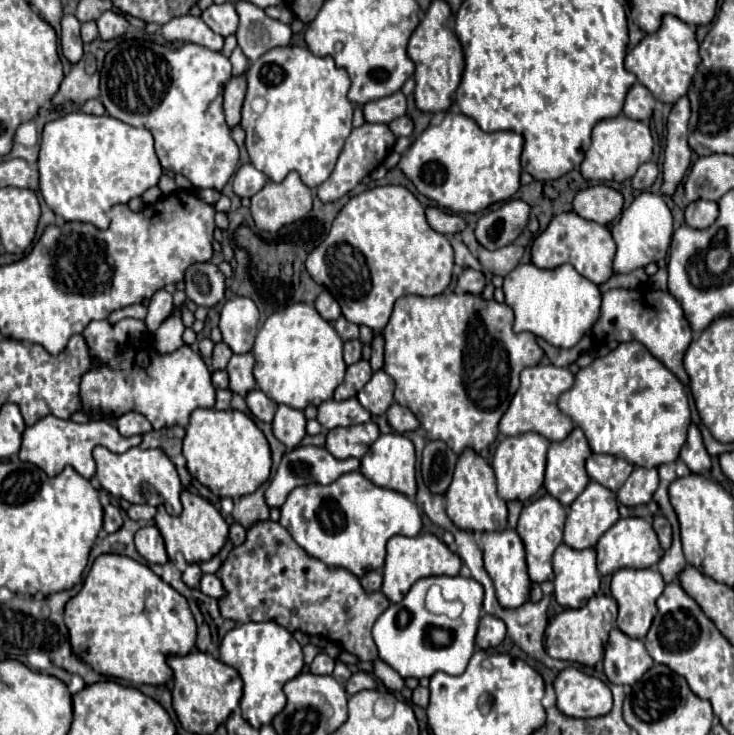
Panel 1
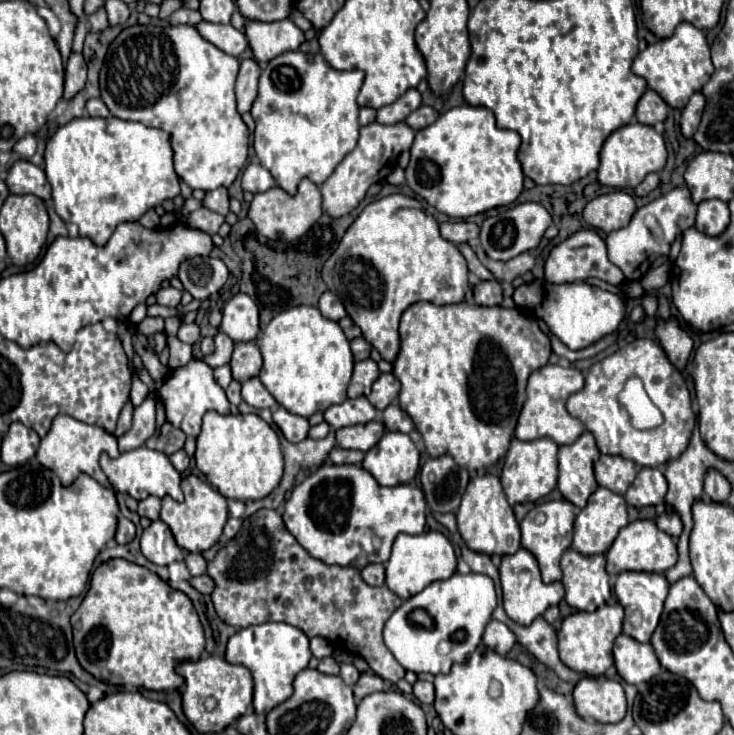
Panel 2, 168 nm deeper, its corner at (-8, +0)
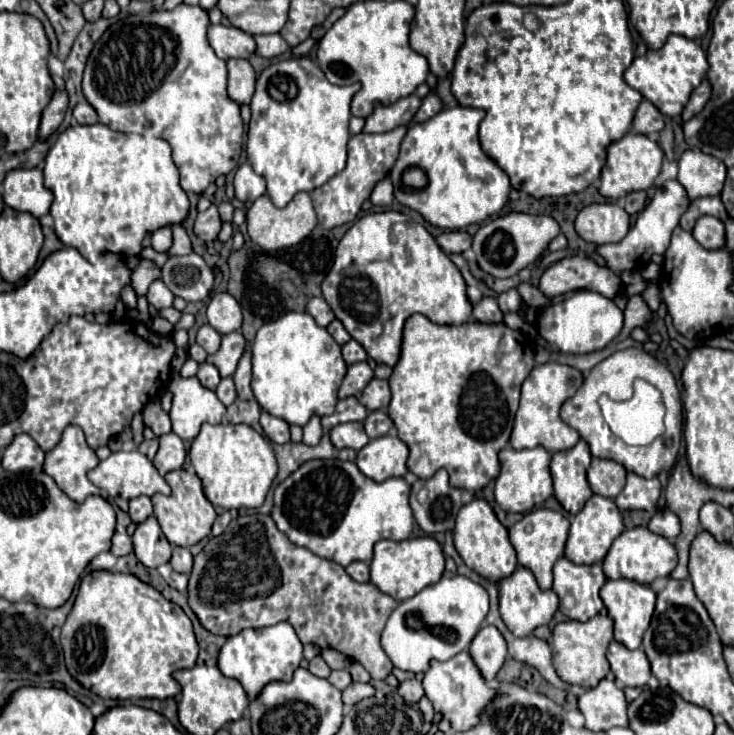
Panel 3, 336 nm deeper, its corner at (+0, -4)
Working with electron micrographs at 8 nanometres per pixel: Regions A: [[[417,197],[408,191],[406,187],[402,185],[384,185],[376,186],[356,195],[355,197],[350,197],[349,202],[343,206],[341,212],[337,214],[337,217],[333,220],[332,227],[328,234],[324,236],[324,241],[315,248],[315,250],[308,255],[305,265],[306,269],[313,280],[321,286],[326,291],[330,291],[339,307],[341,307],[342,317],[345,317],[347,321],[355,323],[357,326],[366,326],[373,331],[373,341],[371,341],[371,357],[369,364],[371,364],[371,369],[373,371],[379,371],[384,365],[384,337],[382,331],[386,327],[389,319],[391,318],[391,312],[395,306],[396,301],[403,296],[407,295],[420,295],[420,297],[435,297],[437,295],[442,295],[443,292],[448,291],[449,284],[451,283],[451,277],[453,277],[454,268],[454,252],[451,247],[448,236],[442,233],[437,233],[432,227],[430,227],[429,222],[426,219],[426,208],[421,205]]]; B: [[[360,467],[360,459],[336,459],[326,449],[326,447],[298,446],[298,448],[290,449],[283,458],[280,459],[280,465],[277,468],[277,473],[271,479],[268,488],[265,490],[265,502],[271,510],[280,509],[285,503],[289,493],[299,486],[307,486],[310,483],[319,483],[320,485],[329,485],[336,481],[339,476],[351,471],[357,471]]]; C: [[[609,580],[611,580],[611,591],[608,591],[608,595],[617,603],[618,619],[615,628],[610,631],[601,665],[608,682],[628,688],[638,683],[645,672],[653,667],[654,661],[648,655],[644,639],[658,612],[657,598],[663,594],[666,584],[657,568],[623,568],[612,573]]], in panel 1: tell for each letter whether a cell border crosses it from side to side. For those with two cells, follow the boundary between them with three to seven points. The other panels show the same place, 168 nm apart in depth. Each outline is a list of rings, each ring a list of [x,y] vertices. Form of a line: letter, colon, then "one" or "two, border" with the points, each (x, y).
A: one
B: one
C: two, border (615, 626), (629, 636), (643, 640)

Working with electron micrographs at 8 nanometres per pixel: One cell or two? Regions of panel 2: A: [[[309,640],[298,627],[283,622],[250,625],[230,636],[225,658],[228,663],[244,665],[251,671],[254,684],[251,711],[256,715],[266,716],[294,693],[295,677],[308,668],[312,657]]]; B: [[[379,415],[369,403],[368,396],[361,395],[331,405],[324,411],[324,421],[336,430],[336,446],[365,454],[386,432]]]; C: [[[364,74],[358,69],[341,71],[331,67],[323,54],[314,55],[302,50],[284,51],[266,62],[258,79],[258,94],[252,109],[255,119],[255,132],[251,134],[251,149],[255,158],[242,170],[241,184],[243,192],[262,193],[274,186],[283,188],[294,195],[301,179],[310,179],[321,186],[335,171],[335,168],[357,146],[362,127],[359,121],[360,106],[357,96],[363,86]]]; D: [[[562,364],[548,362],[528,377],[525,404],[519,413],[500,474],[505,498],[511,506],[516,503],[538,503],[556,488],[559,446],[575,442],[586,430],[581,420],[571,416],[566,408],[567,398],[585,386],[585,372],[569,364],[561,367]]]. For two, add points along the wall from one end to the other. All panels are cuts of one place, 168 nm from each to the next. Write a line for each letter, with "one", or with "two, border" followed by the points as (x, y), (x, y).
A: one
B: two, border (377, 419), (341, 426), (336, 430)
C: two, border (254, 158), (273, 177), (276, 185)
D: two, border (514, 436), (522, 440), (547, 436), (558, 446)

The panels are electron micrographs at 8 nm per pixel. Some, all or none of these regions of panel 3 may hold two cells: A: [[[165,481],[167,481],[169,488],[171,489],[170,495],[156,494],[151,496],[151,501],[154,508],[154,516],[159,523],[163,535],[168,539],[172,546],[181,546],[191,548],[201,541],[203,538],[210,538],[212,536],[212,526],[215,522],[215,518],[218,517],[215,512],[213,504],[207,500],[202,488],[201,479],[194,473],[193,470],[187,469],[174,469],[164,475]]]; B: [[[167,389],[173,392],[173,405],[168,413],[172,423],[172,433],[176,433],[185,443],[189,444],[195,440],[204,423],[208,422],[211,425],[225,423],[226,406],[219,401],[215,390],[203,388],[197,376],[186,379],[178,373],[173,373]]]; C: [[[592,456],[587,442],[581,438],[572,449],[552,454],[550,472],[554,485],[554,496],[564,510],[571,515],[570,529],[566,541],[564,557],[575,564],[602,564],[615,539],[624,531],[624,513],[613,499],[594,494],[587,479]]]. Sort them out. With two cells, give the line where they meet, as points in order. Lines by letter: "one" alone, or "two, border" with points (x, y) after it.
A: one
B: one
C: two, border (594, 494), (583, 506), (571, 516)

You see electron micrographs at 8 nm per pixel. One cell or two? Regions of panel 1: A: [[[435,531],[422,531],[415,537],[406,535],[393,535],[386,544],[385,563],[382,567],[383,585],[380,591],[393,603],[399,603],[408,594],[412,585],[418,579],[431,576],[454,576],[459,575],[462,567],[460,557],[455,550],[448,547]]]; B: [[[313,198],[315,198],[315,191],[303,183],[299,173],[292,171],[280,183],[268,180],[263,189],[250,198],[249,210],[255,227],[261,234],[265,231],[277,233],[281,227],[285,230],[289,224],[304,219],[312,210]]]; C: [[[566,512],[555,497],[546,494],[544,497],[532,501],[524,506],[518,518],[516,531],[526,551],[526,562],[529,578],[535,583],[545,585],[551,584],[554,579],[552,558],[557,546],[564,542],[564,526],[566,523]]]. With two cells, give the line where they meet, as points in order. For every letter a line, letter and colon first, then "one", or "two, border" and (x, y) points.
A: one
B: one
C: one

